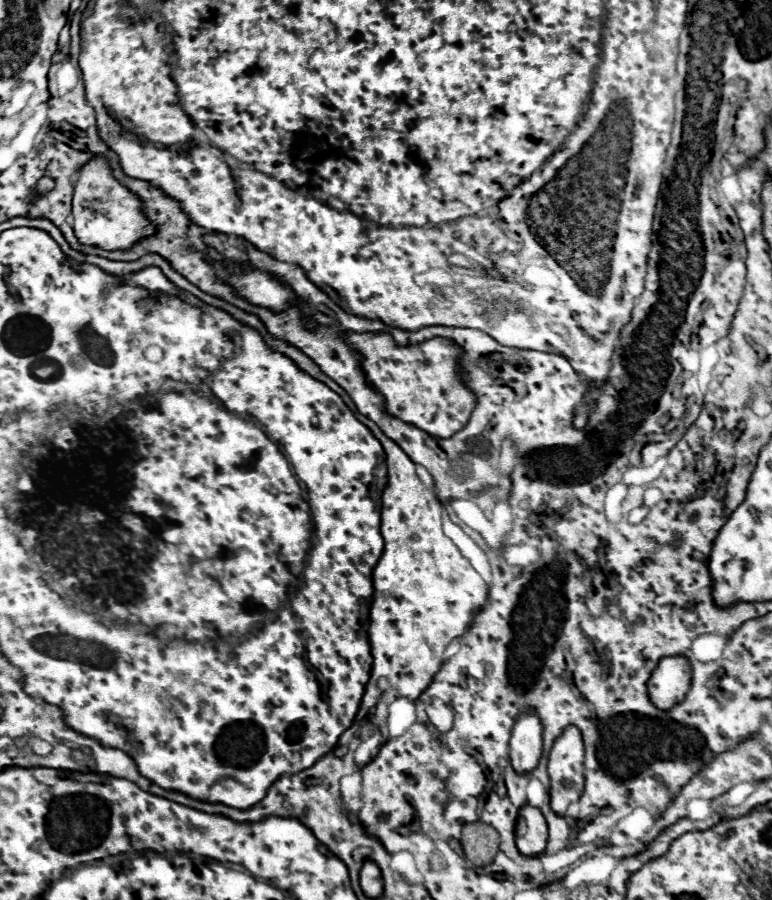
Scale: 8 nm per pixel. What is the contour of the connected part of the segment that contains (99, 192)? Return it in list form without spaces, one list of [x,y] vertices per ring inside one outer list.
[[[94,156],[80,170],[74,188],[72,216],[78,240],[82,244],[100,246],[104,250],[130,248],[134,242],[144,238],[144,232],[148,232],[148,224],[144,224],[144,216],[140,216],[140,204],[136,204],[136,196],[132,196],[132,192],[128,192],[128,188],[124,188],[112,176],[104,156]]]

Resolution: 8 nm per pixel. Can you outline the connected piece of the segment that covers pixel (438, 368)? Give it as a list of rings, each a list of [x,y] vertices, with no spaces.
[[[346,332],[342,338],[362,354],[366,378],[384,394],[386,408],[392,416],[414,424],[436,438],[450,438],[464,428],[472,412],[472,392],[460,384],[460,372],[456,372],[460,348],[456,348],[456,344],[432,338],[416,346],[396,346],[386,332]]]

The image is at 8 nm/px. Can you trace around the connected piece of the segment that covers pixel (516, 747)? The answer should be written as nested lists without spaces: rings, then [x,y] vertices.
[[[520,712],[510,738],[510,760],[516,772],[536,768],[542,754],[542,724],[534,712]]]

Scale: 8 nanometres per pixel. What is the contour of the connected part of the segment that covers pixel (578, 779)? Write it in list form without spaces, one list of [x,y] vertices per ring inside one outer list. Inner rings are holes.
[[[570,724],[554,740],[550,758],[550,806],[556,814],[566,814],[570,802],[578,802],[584,792],[584,742],[582,732]]]

